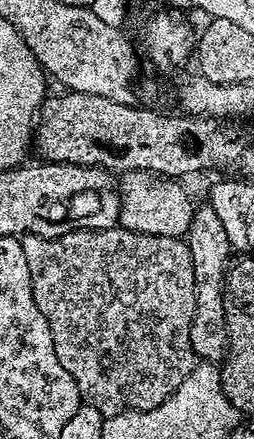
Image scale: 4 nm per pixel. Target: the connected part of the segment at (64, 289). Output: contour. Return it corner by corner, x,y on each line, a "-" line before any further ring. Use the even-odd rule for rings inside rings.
118,225
108,231
70,231
58,235
56,239
42,239
39,235
25,235
21,239
25,261
29,265
29,277
33,297
37,301
37,309
45,313
45,321
49,321
49,329
53,333
53,349
57,349
57,361
65,365
65,369
77,381
80,400
93,409
100,411
104,417
119,415
122,411
148,411
161,405
189,377
195,368
197,356
189,329
193,325
195,312
195,274
193,273
193,257
189,253
186,242
182,238
157,237
136,231
127,231

